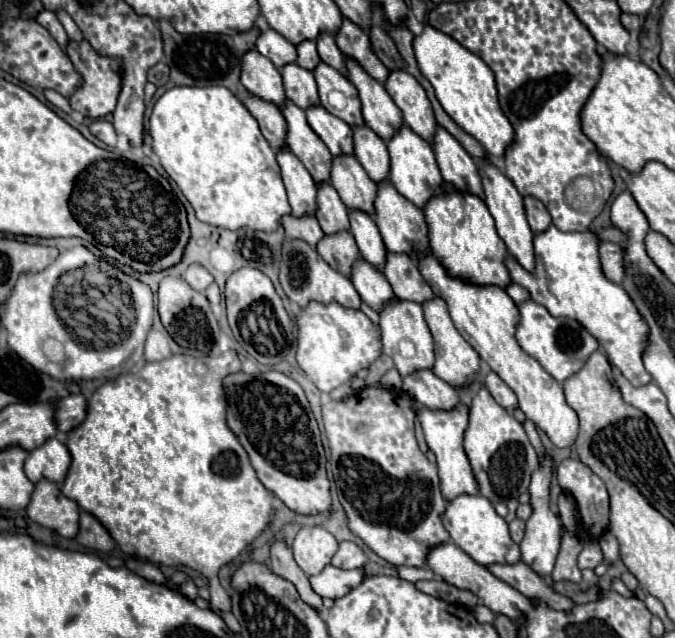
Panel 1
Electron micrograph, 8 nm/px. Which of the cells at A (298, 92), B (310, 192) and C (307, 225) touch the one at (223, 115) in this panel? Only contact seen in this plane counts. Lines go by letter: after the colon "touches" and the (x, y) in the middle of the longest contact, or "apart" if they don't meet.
A: apart
B: touches (283, 182)
C: touches (283, 217)

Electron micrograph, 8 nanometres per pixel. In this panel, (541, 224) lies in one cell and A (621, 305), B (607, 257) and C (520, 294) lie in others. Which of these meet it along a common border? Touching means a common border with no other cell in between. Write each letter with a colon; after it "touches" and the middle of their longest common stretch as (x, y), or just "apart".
A: touches (544, 230)
B: apart
C: apart

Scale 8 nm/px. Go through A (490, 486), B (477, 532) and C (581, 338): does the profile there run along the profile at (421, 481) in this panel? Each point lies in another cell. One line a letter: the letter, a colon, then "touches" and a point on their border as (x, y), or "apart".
A: apart
B: touches (443, 523)
C: apart

